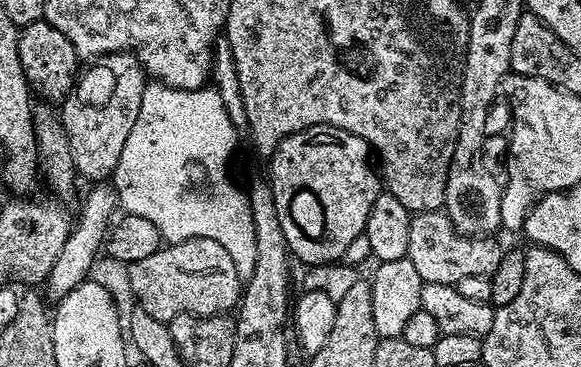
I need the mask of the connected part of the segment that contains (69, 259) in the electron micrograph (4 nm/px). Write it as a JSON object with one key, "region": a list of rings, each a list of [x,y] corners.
{"region":[[[99,181],[88,187],[91,188],[88,189],[87,196],[83,199],[83,209],[79,213],[79,219],[77,215],[65,246],[57,256],[57,261],[53,261],[53,265],[47,272],[45,286],[55,294],[55,297],[67,295],[73,289],[77,289],[77,285],[88,282],[90,275],[87,274],[90,273],[99,251],[101,255],[104,250],[105,240],[117,215],[115,189],[110,182]]]}

